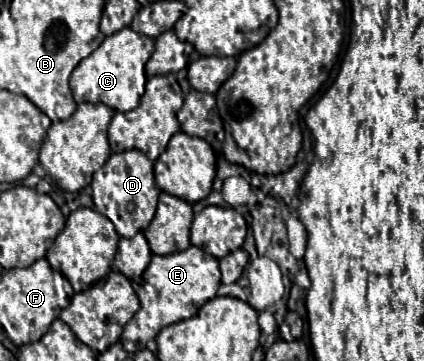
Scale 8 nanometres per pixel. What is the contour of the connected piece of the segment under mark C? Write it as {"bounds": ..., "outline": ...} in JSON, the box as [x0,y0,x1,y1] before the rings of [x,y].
{"bounds":[70,27,154,113],"outline":[[[124,27],[114,35],[108,35],[102,41],[102,45],[92,55],[82,59],[72,71],[70,89],[72,89],[74,101],[104,103],[110,109],[122,111],[122,113],[132,111],[134,107],[138,107],[140,97],[144,95],[144,83],[146,83],[144,65],[150,59],[152,51],[154,51],[154,39],[148,39],[148,45],[146,45],[142,35],[138,35],[130,27]]]}

